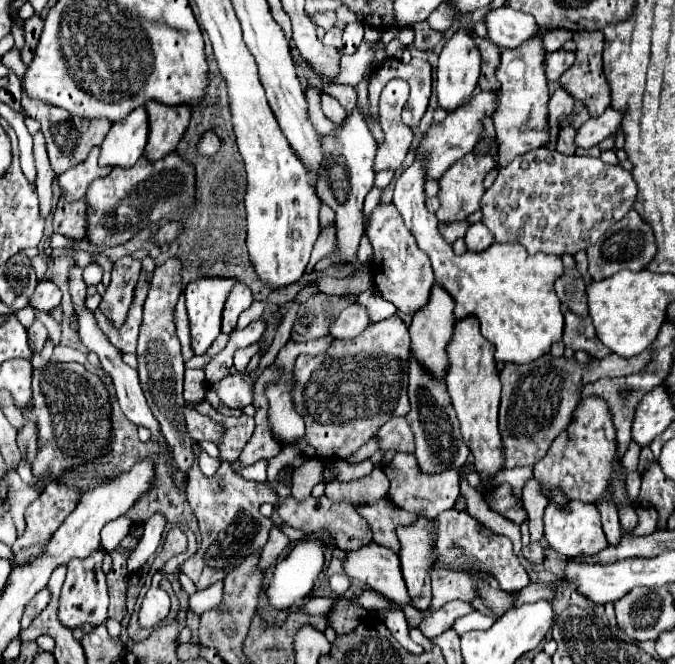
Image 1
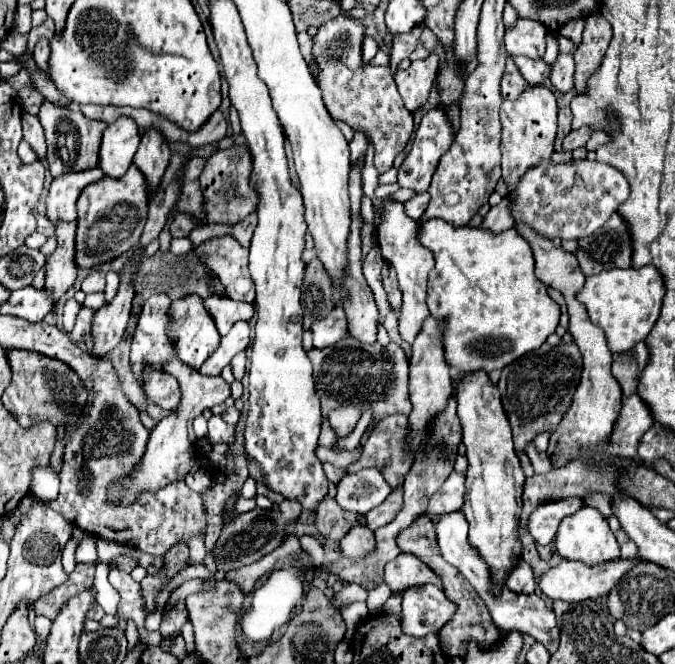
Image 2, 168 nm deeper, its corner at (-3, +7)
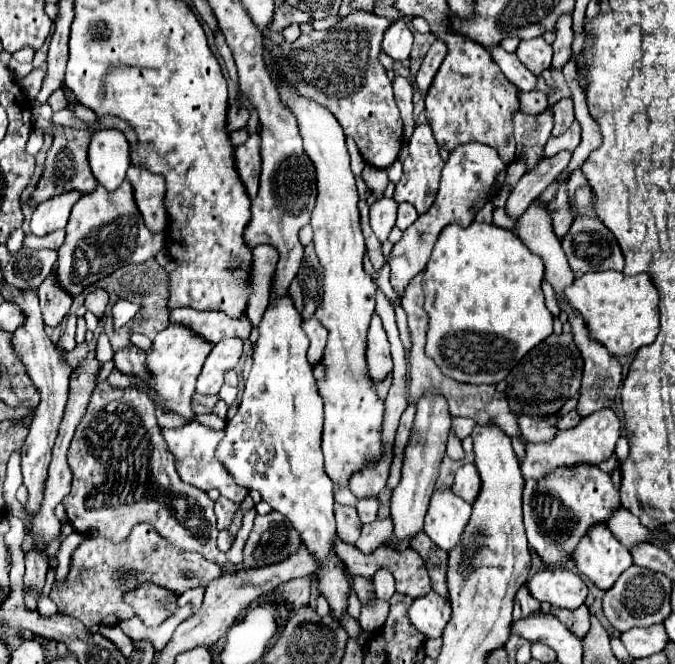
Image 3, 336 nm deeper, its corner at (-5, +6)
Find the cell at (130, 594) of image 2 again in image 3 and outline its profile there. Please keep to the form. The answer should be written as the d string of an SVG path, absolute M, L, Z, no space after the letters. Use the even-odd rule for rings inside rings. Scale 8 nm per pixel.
M145 583L133 593L125 595L125 601L135 609L135 615L147 627L157 627L171 617L175 611L175 599L177 595L173 591L165 591L165 587L153 583Z

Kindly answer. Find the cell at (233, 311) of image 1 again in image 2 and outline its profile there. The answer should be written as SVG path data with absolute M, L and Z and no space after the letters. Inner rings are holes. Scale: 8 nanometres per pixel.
M211 294L209 298L205 298L205 308L213 316L221 336L225 336L235 322L251 320L251 316L253 316L253 306L249 302L231 300L227 294L223 294L223 296Z

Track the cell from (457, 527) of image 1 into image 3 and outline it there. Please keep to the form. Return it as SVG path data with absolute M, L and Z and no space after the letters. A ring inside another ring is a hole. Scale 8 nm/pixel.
M521 587L515 597L515 609L513 609L513 621L527 619L527 615L533 615L539 611L539 601L533 599L527 591L527 587Z

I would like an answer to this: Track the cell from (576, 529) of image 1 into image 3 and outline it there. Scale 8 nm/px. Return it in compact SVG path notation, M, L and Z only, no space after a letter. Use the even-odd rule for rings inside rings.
M599 523L581 539L575 551L575 563L581 575L601 591L607 591L615 585L617 577L633 565L633 559L615 535L607 531L607 525Z

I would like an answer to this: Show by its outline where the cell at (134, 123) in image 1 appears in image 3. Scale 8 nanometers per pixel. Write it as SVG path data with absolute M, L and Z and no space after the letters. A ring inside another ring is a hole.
M117 129L95 131L89 141L87 157L93 177L107 191L115 191L123 183L127 167L131 165L129 143L123 131Z

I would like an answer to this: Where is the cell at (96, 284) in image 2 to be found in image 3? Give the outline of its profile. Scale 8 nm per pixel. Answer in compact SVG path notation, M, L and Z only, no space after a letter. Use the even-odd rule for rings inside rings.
M97 289L97 291L93 291L93 293L87 295L87 299L85 299L85 309L91 311L97 319L101 319L101 317L105 315L107 303L109 303L107 293L105 293L103 289Z

